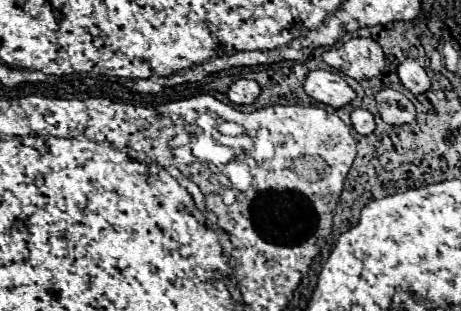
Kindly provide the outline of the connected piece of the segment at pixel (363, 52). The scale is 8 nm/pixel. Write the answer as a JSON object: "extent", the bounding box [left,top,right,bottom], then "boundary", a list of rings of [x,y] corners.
{"extent":[324,36,386,80],"boundary":[[[370,36],[350,38],[338,48],[324,52],[324,62],[354,80],[370,80],[378,76],[386,64],[382,46]]]}

